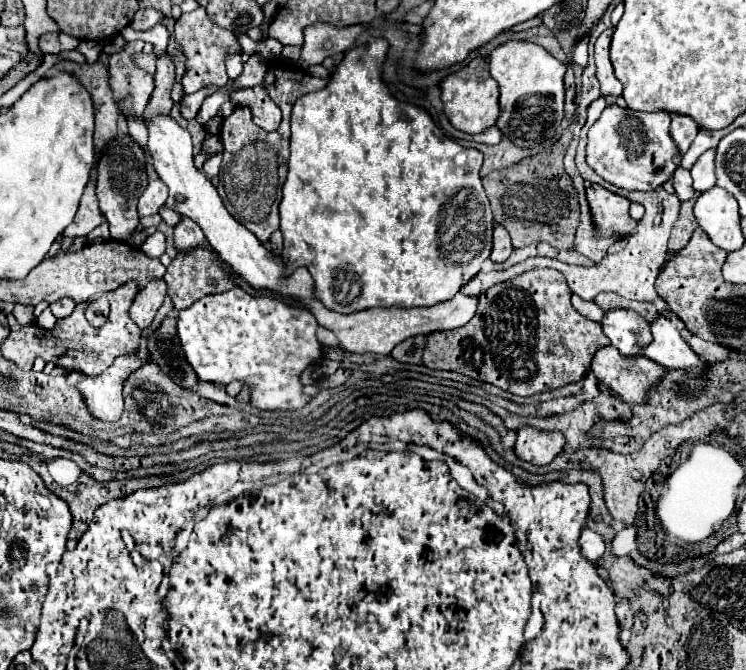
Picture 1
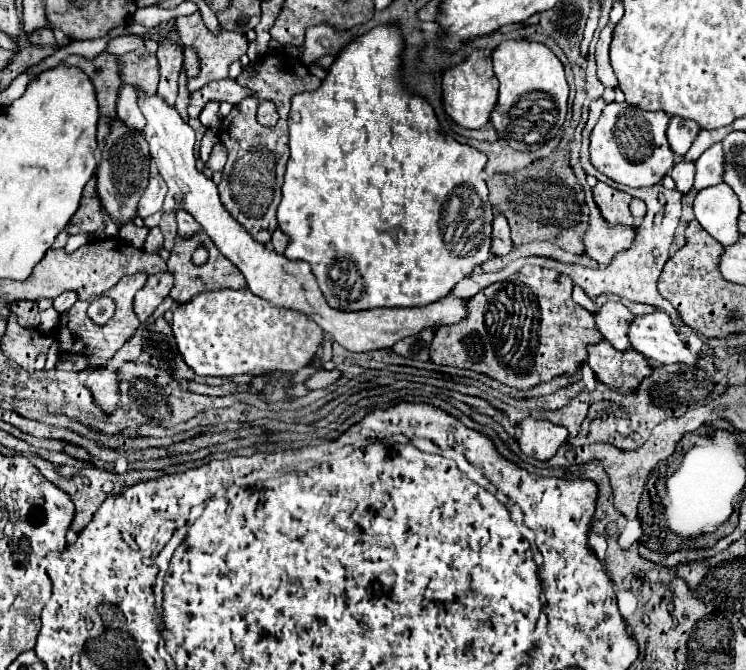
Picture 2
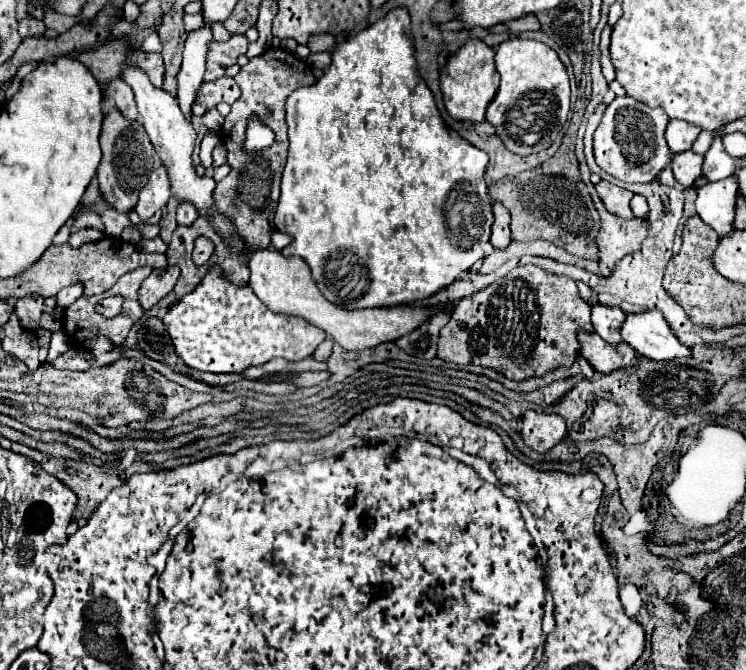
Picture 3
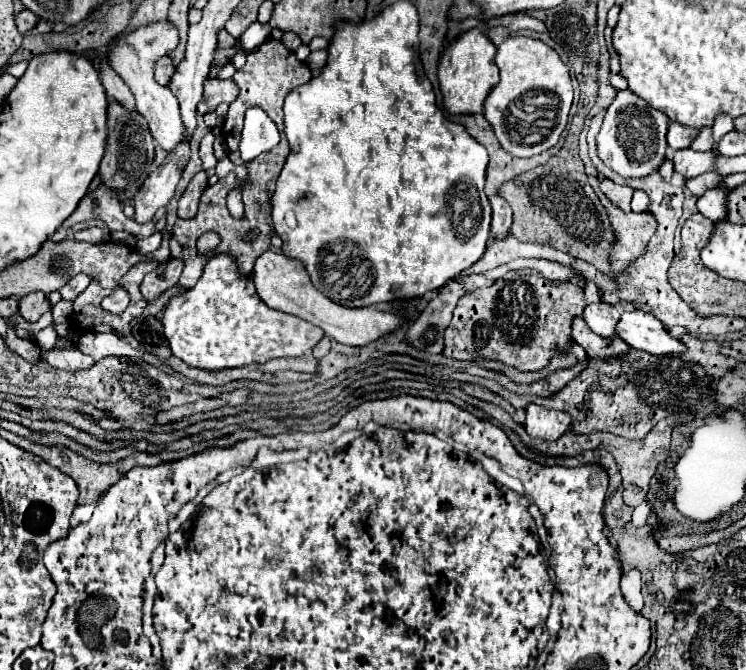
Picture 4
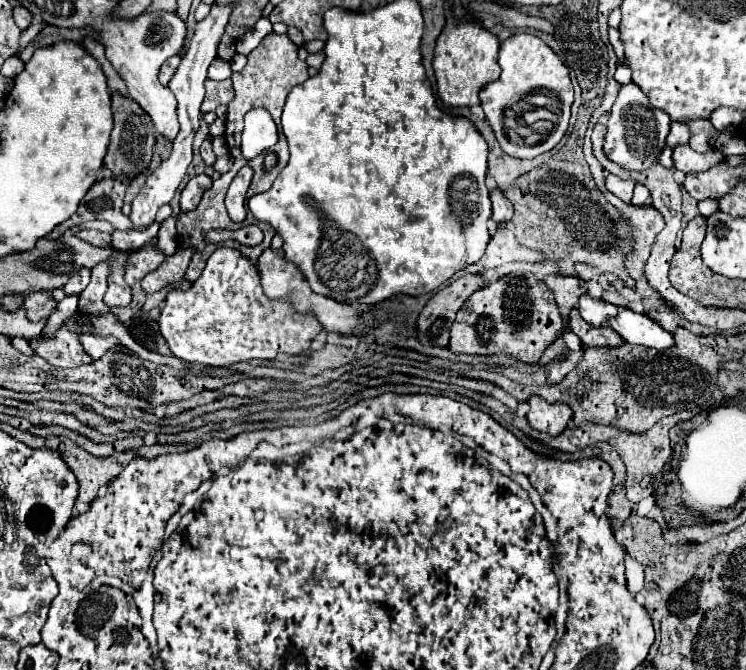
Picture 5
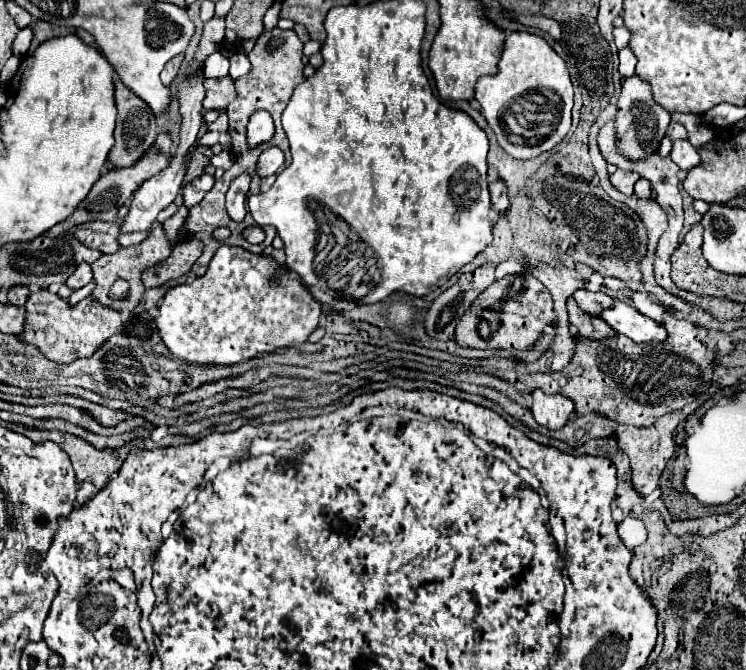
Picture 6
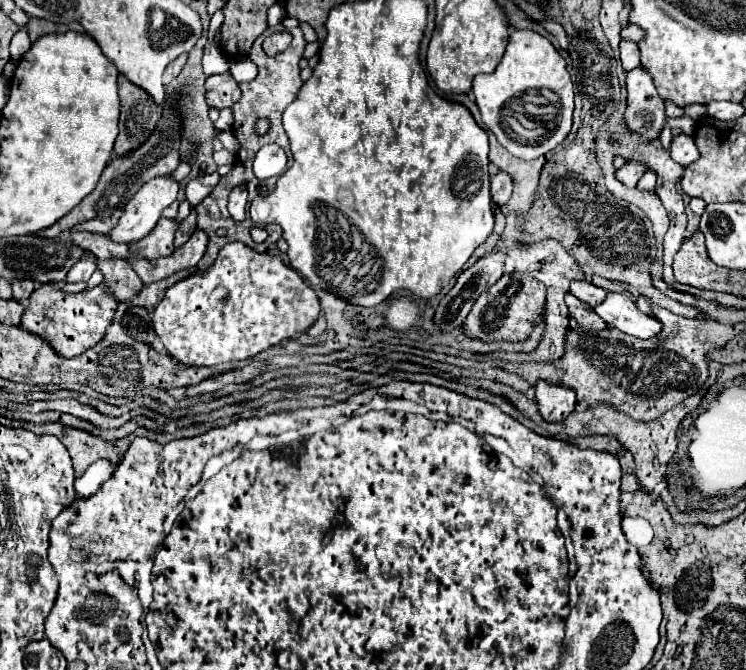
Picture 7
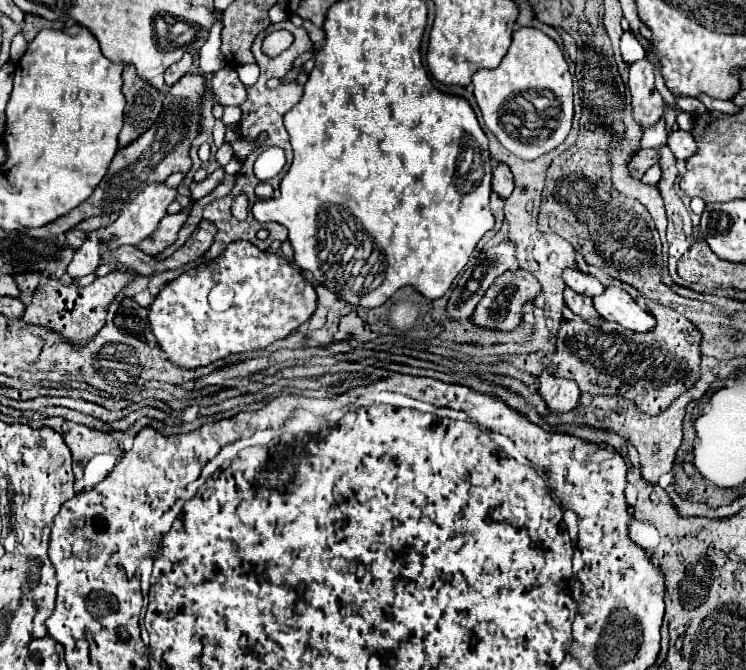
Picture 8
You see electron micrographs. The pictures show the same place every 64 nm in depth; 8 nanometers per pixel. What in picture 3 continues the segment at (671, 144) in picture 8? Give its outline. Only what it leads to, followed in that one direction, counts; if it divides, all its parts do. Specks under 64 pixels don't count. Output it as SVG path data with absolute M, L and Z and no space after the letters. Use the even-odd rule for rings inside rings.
M692 150L676 154L670 168L672 168L678 184L682 184L684 188L692 188L692 184L696 182L696 178L702 172L702 160L704 160L704 156L694 154Z

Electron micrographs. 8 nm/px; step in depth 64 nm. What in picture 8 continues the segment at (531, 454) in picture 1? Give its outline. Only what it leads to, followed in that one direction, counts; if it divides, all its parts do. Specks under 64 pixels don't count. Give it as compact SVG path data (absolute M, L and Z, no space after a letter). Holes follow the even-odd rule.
M548 372L540 374L538 380L540 380L538 394L544 398L550 412L570 412L576 408L580 398L580 390L576 382L566 378L556 378Z

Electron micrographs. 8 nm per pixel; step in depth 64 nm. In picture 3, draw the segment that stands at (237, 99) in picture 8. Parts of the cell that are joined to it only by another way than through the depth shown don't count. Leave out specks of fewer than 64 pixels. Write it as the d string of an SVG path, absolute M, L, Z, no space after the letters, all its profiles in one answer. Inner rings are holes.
M222 76L220 80L206 82L200 86L200 92L196 94L196 104L192 104L192 114L202 116L206 110L214 108L220 102L234 104L240 98L240 88L234 82L234 78Z

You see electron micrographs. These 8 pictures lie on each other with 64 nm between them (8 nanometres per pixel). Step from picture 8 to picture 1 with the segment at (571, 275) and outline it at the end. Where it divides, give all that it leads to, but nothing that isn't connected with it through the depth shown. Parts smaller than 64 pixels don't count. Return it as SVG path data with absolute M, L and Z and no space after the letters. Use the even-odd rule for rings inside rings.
M620 308L606 312L602 320L602 328L604 334L610 338L612 346L616 346L622 356L630 356L630 358L640 356L642 354L640 348L652 342L652 334L648 332L648 322L632 310Z

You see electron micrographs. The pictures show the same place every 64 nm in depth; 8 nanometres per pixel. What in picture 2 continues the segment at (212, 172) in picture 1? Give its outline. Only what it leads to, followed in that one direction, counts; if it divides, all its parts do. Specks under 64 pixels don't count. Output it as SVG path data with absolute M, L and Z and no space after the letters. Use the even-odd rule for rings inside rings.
M218 142L218 144L214 146L208 162L206 162L206 168L208 168L210 172L220 172L220 170L224 168L224 164L226 164L226 148Z

